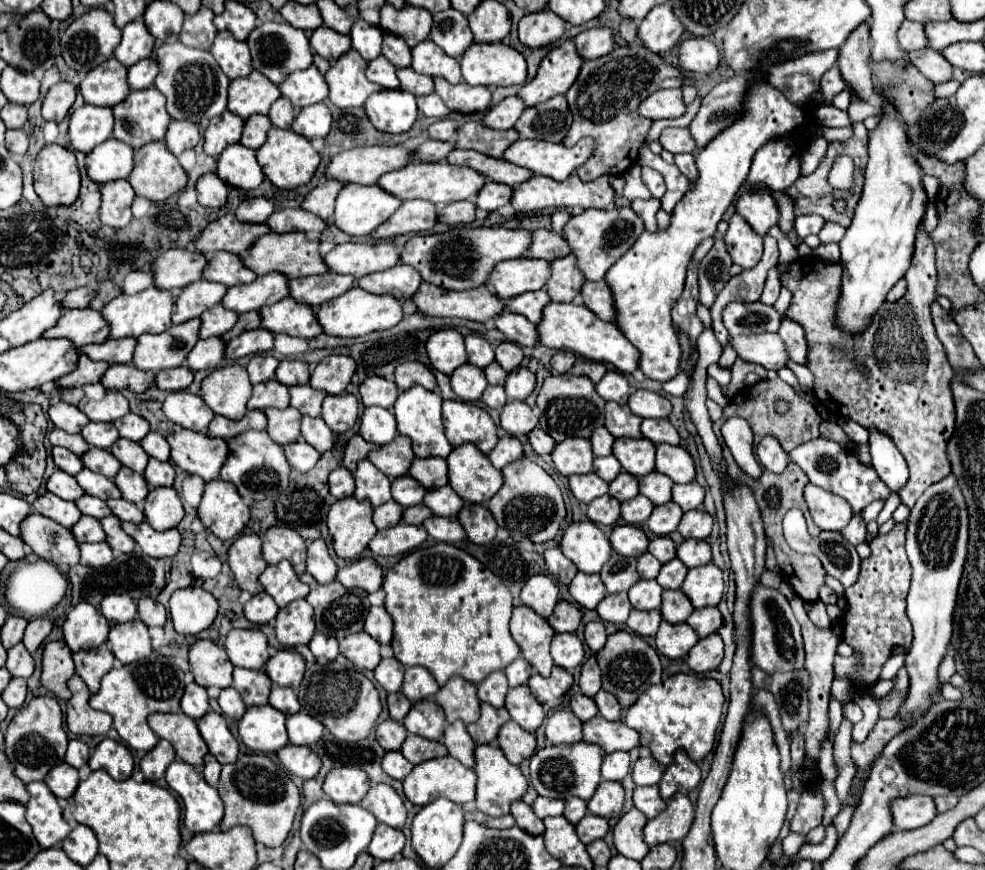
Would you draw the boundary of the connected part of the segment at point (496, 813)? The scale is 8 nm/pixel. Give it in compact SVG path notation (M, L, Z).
M486 743L486 745L476 745L474 751L476 757L476 775L478 775L478 785L476 785L476 807L478 811L490 815L490 817L502 817L510 813L510 803L522 799L522 795L528 789L528 781L522 775L520 767L512 765L502 749L496 743Z

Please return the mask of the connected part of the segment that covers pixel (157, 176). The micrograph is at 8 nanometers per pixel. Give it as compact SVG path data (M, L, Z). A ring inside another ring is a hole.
M164 141L146 143L134 155L134 169L128 183L134 193L150 201L164 201L186 187L186 171L168 151Z

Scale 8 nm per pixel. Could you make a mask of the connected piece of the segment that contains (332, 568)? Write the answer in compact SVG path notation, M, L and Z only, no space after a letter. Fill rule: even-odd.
M322 539L308 543L308 557L306 557L306 573L310 573L320 583L330 583L336 579L336 563L328 553L328 547Z

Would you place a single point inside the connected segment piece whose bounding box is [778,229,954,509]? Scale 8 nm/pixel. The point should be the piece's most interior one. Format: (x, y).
(907, 396)

